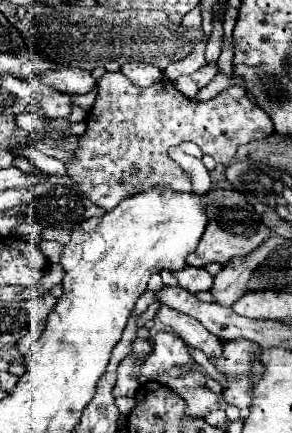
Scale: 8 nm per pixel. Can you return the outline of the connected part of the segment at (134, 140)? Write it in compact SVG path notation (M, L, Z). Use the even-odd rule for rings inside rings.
M105 72L97 82L97 102L87 114L87 132L79 140L79 148L75 150L77 162L67 164L69 176L79 184L79 188L89 196L89 200L105 210L115 208L127 196L133 196L151 186L173 188L181 192L189 192L191 178L189 174L167 154L171 146L181 144L183 140L191 140L199 144L203 154L213 156L215 162L229 164L239 146L245 146L253 140L263 140L273 134L273 122L265 110L253 104L247 92L241 86L231 86L219 92L215 98L207 102L189 100L183 96L173 82L157 82L149 88L137 88L123 72Z

